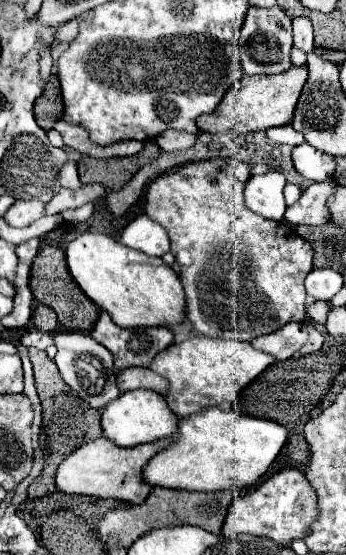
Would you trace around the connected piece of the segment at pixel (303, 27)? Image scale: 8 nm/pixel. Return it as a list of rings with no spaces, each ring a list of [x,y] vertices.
[[[296,17],[292,19],[294,25],[294,47],[302,49],[304,53],[310,53],[314,49],[314,35],[312,35],[312,23],[308,17]]]

